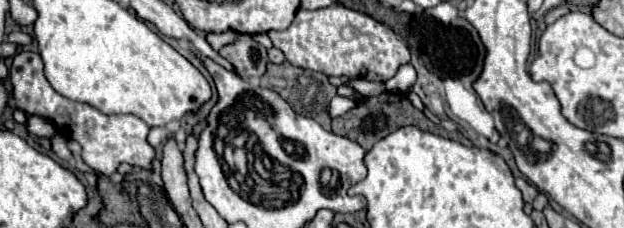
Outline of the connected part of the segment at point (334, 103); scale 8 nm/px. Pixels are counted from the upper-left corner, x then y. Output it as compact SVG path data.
M357 95L357 99L345 99L345 97L333 97L331 103L329 103L329 117L335 119L335 117L341 117L345 115L351 107L355 107L363 97Z

